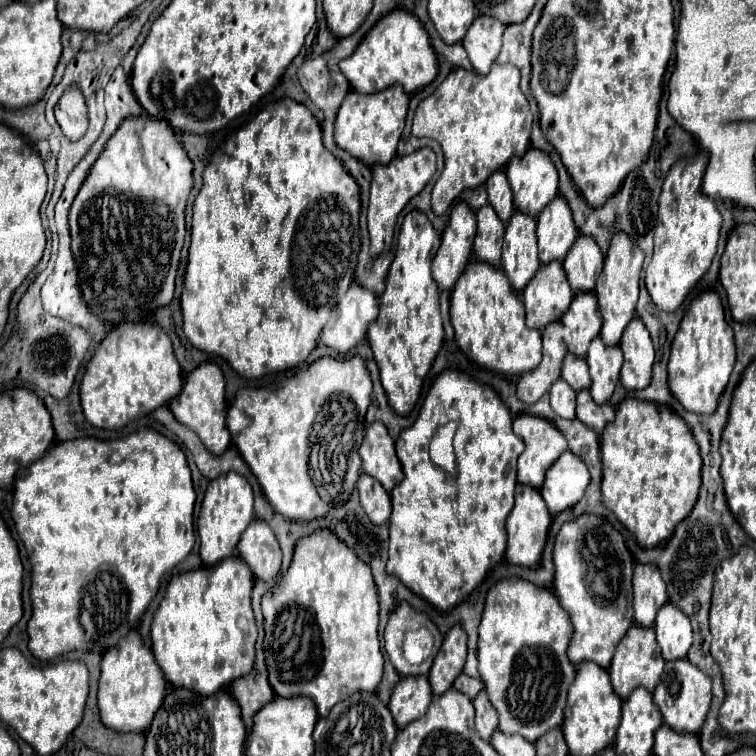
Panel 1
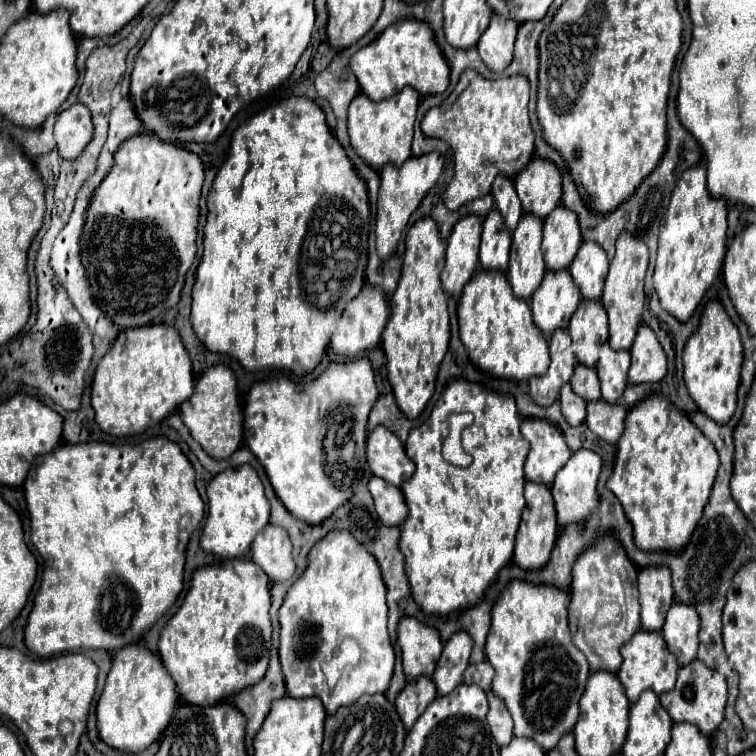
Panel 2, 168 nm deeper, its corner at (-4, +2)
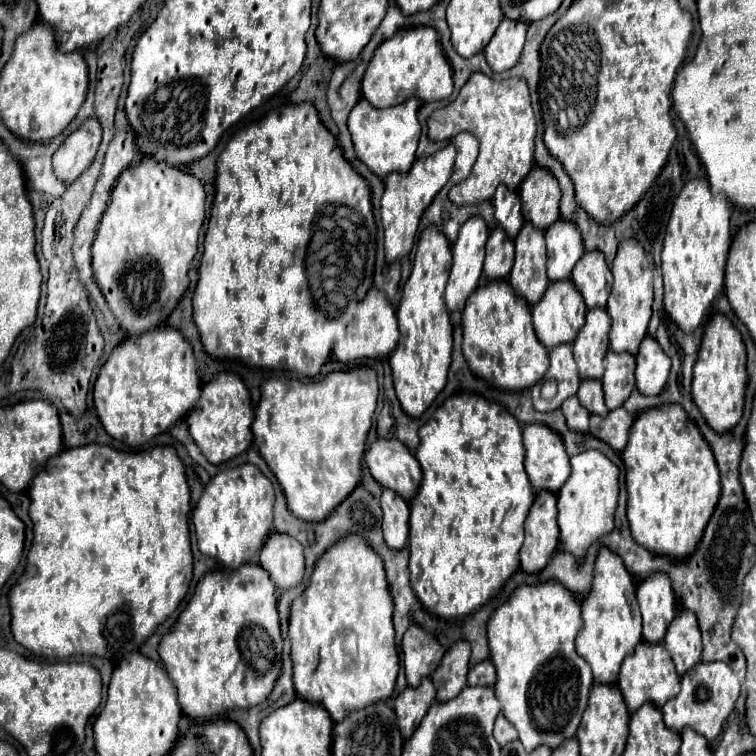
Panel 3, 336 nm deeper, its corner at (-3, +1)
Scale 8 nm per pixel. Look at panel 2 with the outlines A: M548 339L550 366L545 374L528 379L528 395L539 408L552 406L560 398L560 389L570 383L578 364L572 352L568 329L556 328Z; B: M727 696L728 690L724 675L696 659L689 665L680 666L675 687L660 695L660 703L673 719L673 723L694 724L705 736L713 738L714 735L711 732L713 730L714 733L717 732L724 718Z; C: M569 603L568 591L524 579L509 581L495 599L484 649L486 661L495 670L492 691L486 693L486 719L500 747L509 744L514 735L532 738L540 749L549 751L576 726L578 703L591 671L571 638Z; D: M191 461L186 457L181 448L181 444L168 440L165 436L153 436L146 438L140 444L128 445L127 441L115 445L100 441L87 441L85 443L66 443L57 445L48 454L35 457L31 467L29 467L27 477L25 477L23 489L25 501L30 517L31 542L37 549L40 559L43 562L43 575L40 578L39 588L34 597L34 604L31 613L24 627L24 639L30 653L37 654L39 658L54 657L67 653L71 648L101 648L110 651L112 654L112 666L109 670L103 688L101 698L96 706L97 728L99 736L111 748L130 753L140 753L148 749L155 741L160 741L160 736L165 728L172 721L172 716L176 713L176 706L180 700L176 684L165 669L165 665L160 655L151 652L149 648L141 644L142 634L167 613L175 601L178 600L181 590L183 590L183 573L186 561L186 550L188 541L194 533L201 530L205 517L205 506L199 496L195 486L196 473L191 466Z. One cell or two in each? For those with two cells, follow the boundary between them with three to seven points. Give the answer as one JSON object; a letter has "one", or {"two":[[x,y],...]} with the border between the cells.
{"A":"one","B":"one","C":{"two":[[491,691],[504,703],[513,722],[514,734]]},"D":{"two":[[140,642],[123,645],[112,652]]}}

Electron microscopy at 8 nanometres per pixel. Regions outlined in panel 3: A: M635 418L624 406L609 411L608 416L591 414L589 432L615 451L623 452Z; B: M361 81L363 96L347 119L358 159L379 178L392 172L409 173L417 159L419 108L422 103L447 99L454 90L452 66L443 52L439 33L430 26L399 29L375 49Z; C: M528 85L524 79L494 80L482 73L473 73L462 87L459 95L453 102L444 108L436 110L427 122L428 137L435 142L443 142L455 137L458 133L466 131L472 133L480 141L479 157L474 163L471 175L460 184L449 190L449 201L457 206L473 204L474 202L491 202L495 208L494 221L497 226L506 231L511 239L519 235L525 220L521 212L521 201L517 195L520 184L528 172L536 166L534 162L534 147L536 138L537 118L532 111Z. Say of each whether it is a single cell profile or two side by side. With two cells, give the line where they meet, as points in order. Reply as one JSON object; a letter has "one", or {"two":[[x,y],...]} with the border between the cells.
{"A":"one","B":{"two":[[363,95],[376,107],[390,106],[411,97],[417,98],[422,102]]},"C":{"two":[[516,192],[501,183],[493,192],[491,201]]}}

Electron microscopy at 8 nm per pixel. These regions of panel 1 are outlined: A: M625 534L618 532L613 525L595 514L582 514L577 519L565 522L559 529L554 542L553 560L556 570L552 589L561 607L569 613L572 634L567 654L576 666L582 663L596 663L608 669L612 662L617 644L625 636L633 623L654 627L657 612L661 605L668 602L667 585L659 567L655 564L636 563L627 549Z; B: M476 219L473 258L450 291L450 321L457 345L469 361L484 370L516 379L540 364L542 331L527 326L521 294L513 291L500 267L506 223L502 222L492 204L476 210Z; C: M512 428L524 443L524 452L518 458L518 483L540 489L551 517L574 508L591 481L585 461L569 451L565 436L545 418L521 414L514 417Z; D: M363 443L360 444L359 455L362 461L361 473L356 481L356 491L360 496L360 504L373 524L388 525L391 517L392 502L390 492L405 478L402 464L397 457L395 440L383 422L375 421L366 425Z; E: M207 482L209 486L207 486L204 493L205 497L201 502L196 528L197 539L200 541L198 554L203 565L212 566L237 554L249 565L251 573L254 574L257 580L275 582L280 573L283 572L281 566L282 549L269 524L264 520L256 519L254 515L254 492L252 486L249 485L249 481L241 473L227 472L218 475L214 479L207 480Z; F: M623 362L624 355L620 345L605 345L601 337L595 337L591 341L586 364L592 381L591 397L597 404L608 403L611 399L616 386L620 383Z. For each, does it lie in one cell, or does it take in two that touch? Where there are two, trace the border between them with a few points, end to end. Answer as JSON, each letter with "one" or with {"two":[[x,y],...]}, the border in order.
{"A":{"two":[[636,563],[633,566],[631,576],[631,605],[634,622]]},"B":{"two":[[473,258],[484,260],[495,267],[499,267]]},"C":{"two":[[567,448],[545,473],[540,488]]},"D":{"two":[[361,472],[371,475],[389,493]]},"E":{"two":[[256,519],[240,536],[236,545],[236,553]]},"F":"one"}

